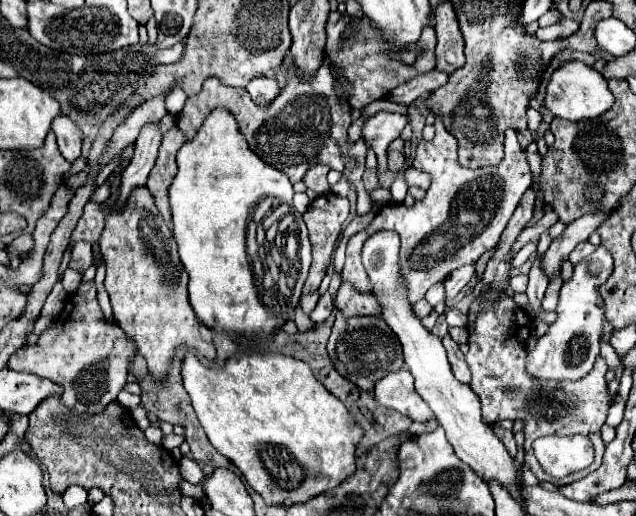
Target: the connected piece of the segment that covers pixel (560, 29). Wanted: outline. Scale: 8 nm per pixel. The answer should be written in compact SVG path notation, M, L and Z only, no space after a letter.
M562 17L562 21L558 21L556 25L550 25L550 27L544 27L544 29L538 29L536 31L536 37L538 39L544 39L544 41L552 41L552 39L564 39L572 33L576 33L580 27L578 21L574 19L566 19Z

